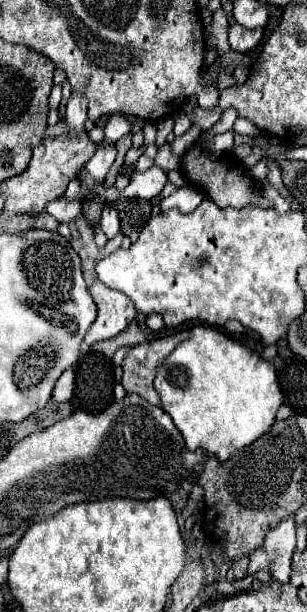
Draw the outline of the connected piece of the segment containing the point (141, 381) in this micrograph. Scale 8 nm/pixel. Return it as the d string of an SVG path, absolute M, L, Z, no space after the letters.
M179 331L175 335L167 335L161 339L153 339L149 343L135 345L127 351L123 359L123 387L127 393L137 393L151 405L159 405L159 397L153 389L155 369L163 363L163 359L189 337L187 331Z

